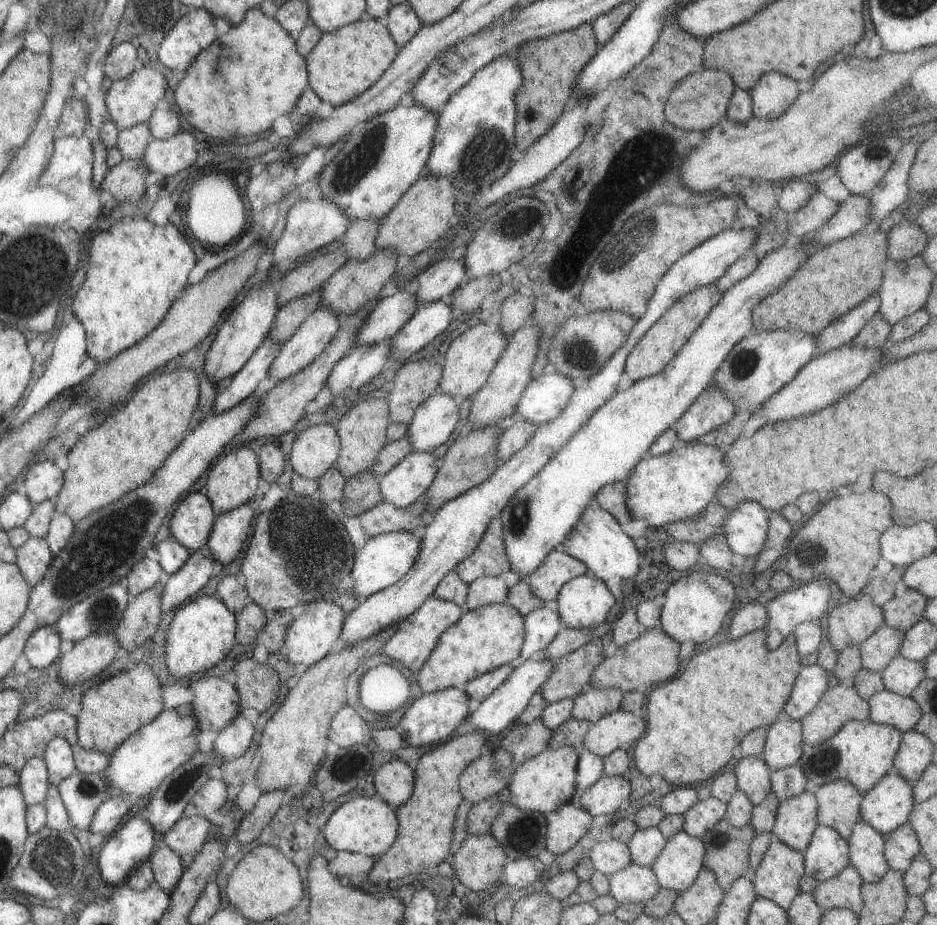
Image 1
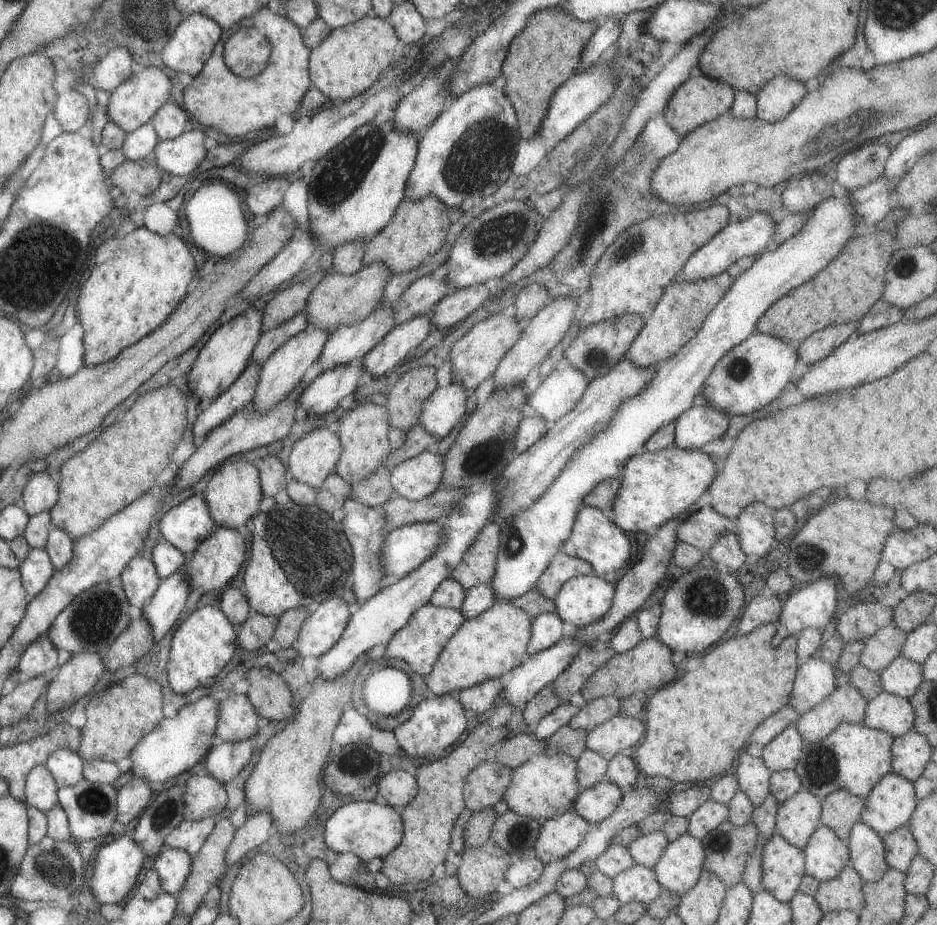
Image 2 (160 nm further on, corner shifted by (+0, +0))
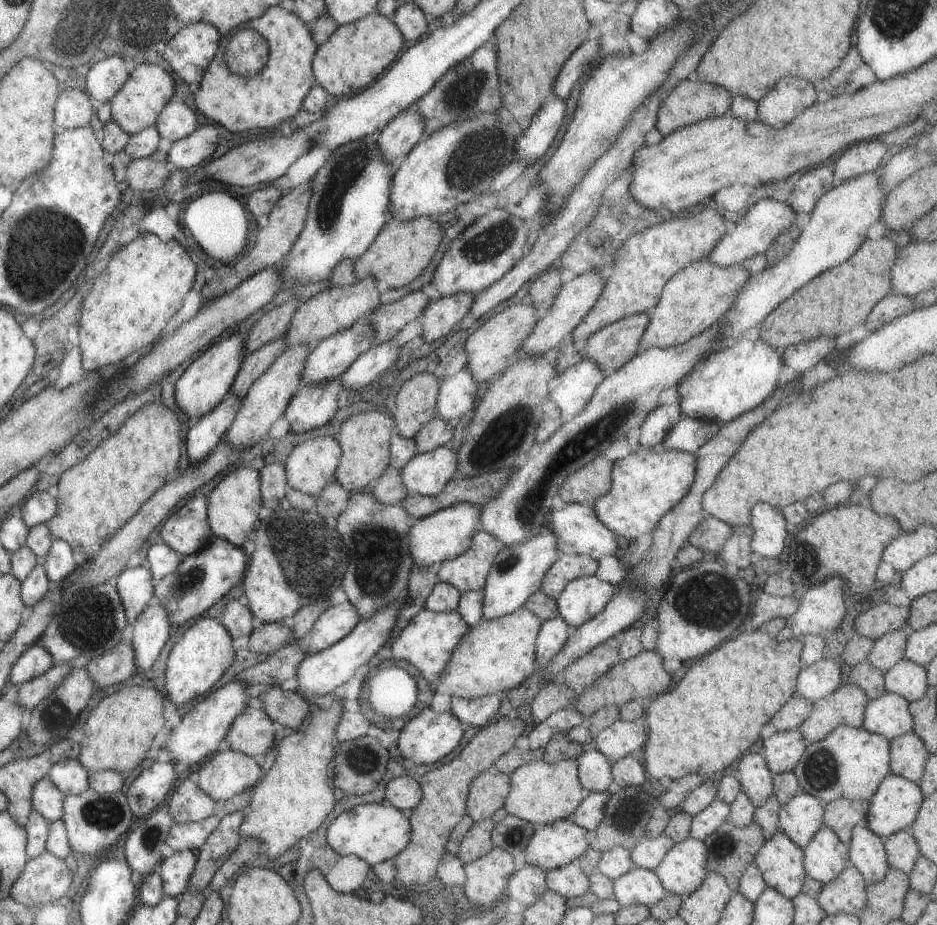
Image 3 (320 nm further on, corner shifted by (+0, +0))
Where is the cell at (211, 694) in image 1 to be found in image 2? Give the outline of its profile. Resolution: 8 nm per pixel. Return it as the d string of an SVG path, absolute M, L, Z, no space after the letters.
M237 694L219 701L215 742L251 740L257 732L256 710L245 695Z

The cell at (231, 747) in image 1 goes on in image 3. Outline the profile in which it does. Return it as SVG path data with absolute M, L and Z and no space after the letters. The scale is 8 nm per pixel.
M234 750L215 751L191 775L203 793L214 801L249 792L261 778L260 760Z

